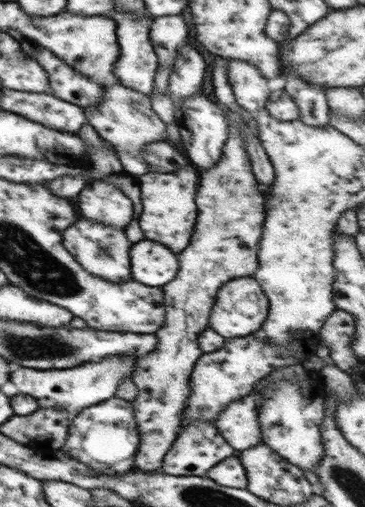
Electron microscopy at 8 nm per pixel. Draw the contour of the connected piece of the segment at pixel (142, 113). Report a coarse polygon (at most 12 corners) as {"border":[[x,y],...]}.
{"border":[[121,84],[103,89],[87,123],[116,148],[125,172],[151,166],[140,157],[164,140],[166,124],[150,95]]}

